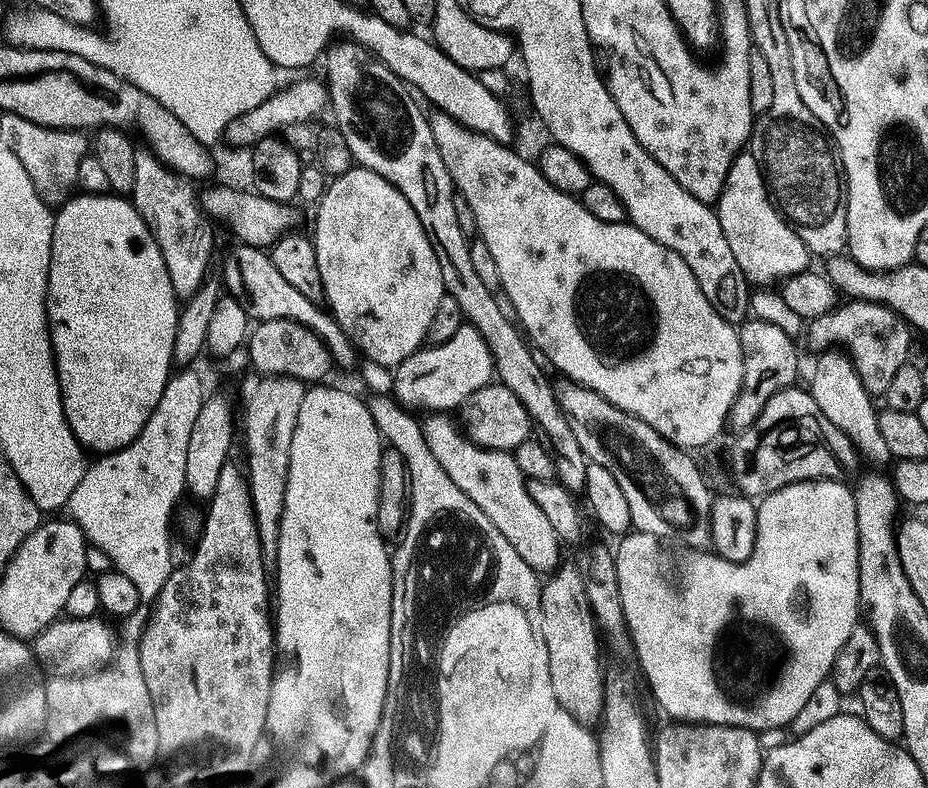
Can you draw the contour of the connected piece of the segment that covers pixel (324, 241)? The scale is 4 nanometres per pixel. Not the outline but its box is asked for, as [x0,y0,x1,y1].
[314,166,446,370]

